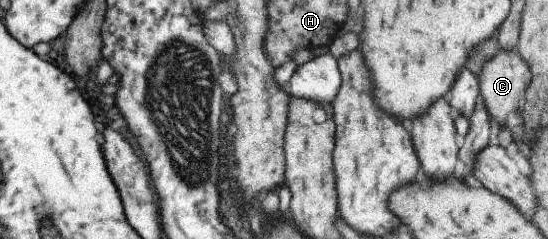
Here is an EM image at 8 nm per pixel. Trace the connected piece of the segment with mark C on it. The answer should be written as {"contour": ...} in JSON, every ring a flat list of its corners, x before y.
{"contour":[[499,48,496,55,492,57,492,61,484,63,484,67,480,71,480,83,478,83,480,89,478,89,478,93,480,100,486,107,486,111,488,111,488,117,498,127,504,127,504,124,510,125,510,115,520,109,530,79,530,70,515,49]]}

